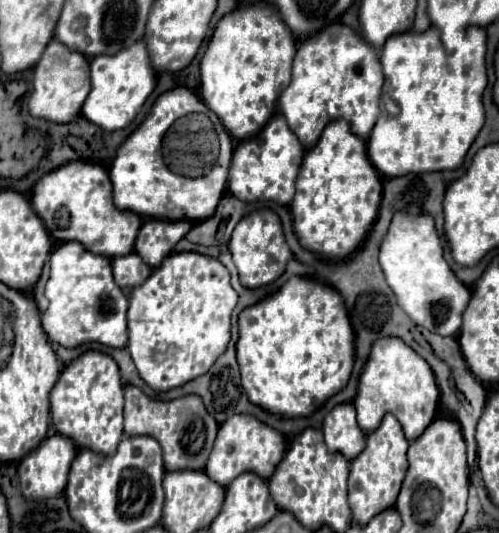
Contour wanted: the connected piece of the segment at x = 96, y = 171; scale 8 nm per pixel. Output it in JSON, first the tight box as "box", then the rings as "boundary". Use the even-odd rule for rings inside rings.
{"box":[33,159,141,257],"boundary":[[[81,159],[69,161],[45,173],[33,189],[33,209],[45,223],[47,231],[57,241],[79,241],[91,253],[105,257],[119,257],[133,251],[141,217],[133,211],[121,211],[113,203],[113,185],[109,173],[99,163],[85,163]]]}

